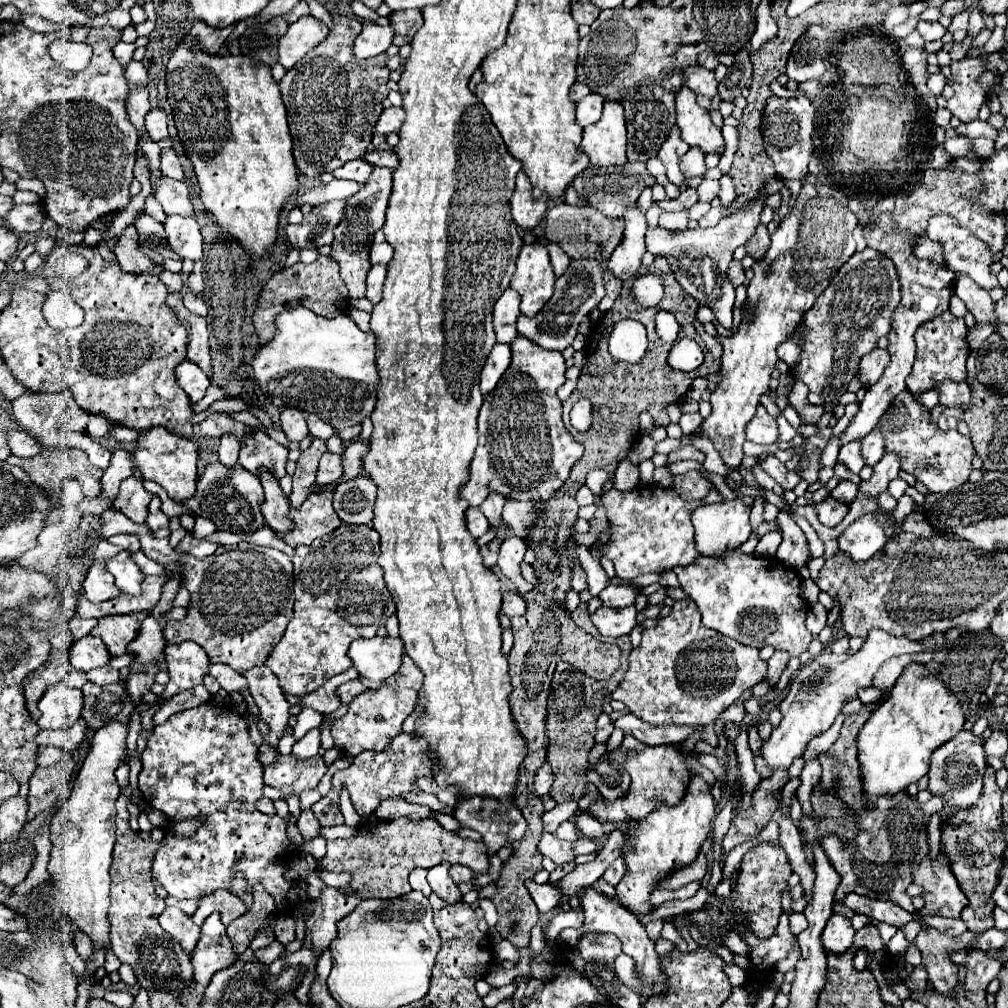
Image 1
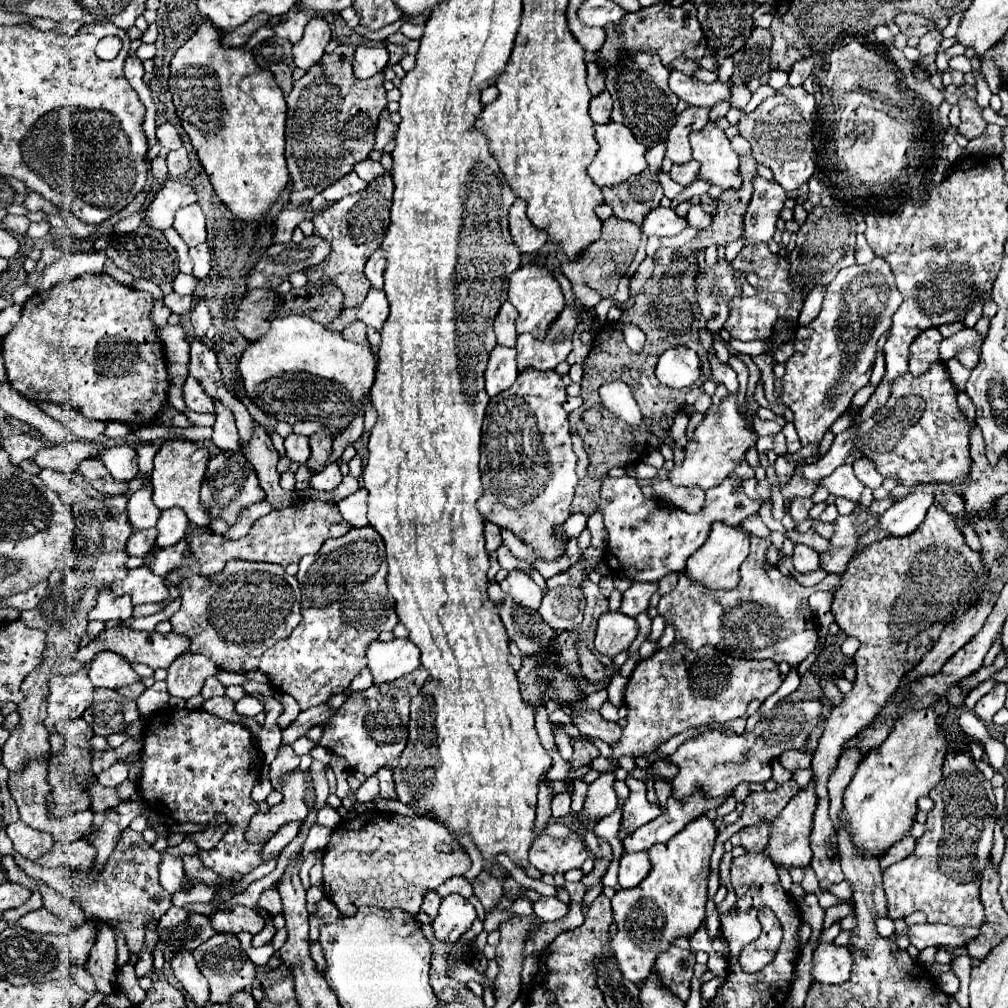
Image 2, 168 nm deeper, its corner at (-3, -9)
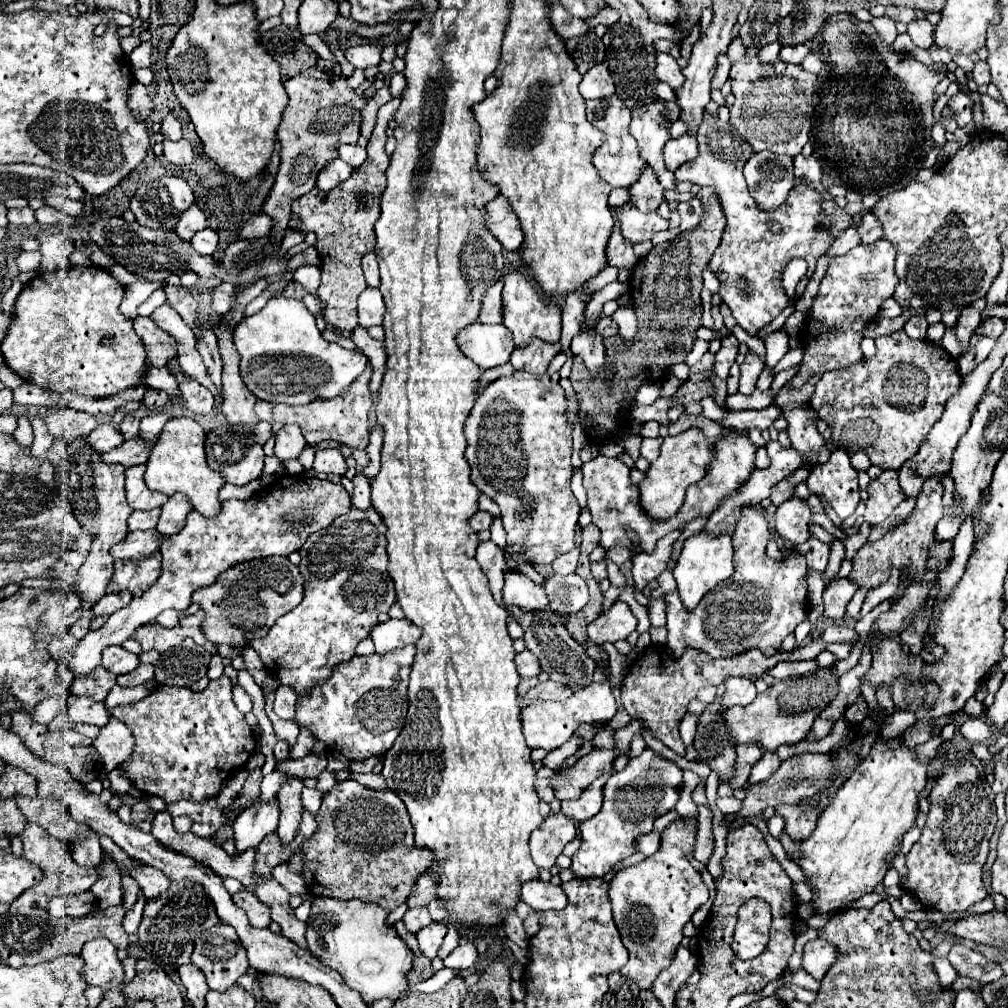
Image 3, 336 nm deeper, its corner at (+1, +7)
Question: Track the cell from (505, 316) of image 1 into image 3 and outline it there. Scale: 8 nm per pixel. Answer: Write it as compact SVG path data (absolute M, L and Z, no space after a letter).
M503 280L495 282L493 286L487 288L483 300L481 300L481 312L479 312L479 322L483 324L501 324L501 288Z

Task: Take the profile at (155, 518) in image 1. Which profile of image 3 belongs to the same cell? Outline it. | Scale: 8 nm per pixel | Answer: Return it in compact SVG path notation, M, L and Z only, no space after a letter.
M173 494L169 502L163 506L163 512L157 524L157 532L161 532L163 536L177 534L185 526L185 516L191 510L193 506L189 504L189 498L185 498L183 494Z

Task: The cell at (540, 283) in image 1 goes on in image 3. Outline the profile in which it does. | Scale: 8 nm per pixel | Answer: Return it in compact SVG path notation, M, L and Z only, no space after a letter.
M513 272L513 274L505 276L503 324L511 330L517 348L525 348L529 344L529 340L533 340L533 338L541 338L545 342L559 342L559 338L561 338L561 312L559 312L559 306L547 304L537 294L533 284L527 282L527 278L519 272Z

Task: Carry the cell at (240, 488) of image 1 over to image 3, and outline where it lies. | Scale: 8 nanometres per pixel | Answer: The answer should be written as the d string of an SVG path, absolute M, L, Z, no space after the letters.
M259 422L255 428L249 428L249 424L223 424L207 434L205 442L205 452L207 452L207 464L213 470L219 470L225 474L227 482L243 486L249 484L251 480L259 478L261 468L263 468L263 444L273 436L271 424L269 422Z

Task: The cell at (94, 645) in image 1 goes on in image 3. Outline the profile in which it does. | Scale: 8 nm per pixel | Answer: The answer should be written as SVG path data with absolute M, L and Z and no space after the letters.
M111 646L111 648L105 648L103 650L103 660L101 664L113 672L113 674L127 674L131 670L135 670L139 666L139 658L137 654L131 654L127 652L123 646Z

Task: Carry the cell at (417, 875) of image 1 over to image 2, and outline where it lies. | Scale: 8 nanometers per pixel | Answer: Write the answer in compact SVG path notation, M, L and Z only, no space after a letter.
M429 890L429 892L425 894L425 898L423 898L423 906L421 906L421 910L435 918L435 916L437 916L437 908L439 908L439 904L441 904L441 898L437 898L437 892L435 892L435 890Z

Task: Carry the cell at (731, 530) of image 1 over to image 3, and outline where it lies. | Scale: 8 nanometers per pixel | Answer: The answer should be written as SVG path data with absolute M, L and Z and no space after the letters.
M699 532L699 534L685 540L683 552L681 552L677 566L673 570L673 576L677 582L677 592L679 592L681 602L685 604L687 610L693 610L711 588L715 588L719 582L727 580L731 574L733 574L731 536L711 538L705 532Z

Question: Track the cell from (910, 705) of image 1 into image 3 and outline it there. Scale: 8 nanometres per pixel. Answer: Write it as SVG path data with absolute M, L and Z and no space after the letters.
M877 740L869 756L859 764L859 768L849 776L849 780L839 788L839 792L825 806L825 812L817 818L817 828L811 832L809 840L799 842L801 858L797 860L803 870L807 884L815 892L811 904L815 914L835 914L849 908L849 902L859 900L863 894L875 890L883 882L889 862L897 856L901 848L903 834L915 826L919 794L927 784L927 764L921 764L915 758L915 750L901 744L899 750L893 750L887 742Z

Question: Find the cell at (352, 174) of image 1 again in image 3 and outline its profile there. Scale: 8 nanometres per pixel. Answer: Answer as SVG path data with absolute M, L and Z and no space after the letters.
M335 158L335 160L331 160L323 170L321 170L321 174L317 176L317 188L319 190L323 190L323 192L329 192L329 190L333 190L337 184L341 184L343 180L347 180L349 176L351 176L351 172L353 172L353 168L349 166L349 164L345 164L341 158Z

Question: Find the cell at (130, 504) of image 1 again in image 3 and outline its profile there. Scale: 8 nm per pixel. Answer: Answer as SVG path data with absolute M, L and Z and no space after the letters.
M133 466L125 470L125 488L127 488L127 502L133 510L151 510L151 508L159 508L165 504L165 500L169 500L169 496L153 492L147 488L145 480L145 466Z

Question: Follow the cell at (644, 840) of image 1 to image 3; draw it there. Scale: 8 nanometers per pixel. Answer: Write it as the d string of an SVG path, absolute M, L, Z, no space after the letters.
M677 820L663 832L661 848L643 862L625 868L611 880L611 906L613 918L621 932L621 940L629 950L629 962L619 970L625 978L633 980L641 990L649 990L653 980L671 964L671 956L683 938L683 926L691 920L693 912L709 900L709 890L701 874L689 866L685 858L695 846L695 820Z

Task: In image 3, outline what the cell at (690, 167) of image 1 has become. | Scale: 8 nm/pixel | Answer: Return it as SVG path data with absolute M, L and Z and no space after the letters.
M681 136L681 138L675 138L675 140L669 140L665 144L665 164L671 172L675 172L681 164L693 160L697 156L697 140L695 136Z

